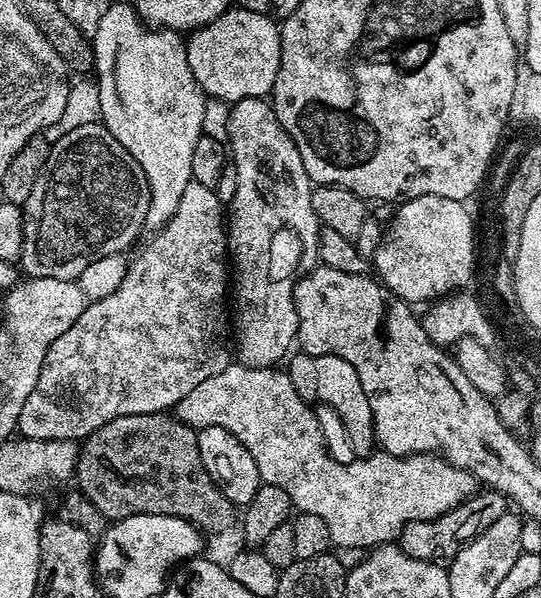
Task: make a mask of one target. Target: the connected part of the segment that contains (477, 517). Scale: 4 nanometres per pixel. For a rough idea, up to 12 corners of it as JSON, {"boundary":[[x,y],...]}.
{"boundary":[[483,489],[441,517],[407,523],[397,545],[442,564],[497,517],[500,491]]}

